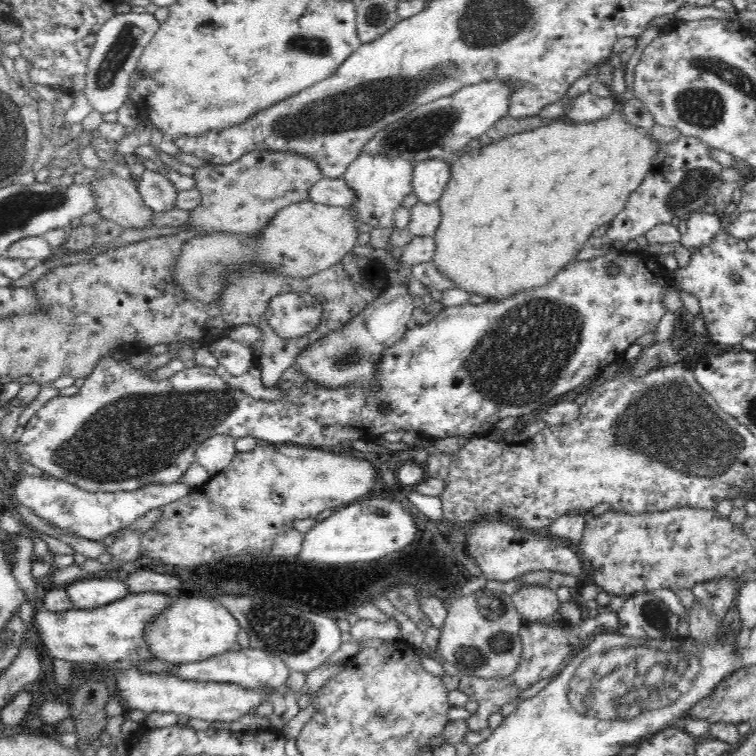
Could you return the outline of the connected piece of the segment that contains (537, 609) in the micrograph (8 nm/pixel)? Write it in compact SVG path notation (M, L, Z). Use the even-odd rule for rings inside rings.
M536 584L522 586L511 599L525 622L536 623L559 612L563 592Z

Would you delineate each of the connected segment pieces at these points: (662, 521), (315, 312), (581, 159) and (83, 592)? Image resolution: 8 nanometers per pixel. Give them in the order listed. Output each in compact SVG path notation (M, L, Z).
M676 507L634 515L610 510L602 516L593 516L588 512L586 520L584 534L574 548L580 553L580 557L592 566L594 584L610 596L627 598L630 595L651 593L661 588L673 591L682 588L692 589L696 583L720 580L728 576L737 579L747 574L748 560L755 554L755 547L742 530L743 526L721 518L716 509Z
M286 293L272 298L265 317L280 338L295 341L318 326L323 311L320 301L307 293Z
M615 109L610 116L596 122L563 122L561 118L562 116L558 116L540 128L518 132L493 144L482 146L474 152L464 153L451 163L451 179L442 196L437 200L441 210L441 221L433 237L436 242L436 254L432 266L436 265L438 271L448 277L457 289L465 290L470 295L483 296L487 300L500 301L522 290L546 287L556 274L577 258L594 230L614 220L614 217L625 207L630 194L642 184L643 178L652 170L652 159L658 152L660 142L653 139L650 131L630 124L620 109Z
M114 579L76 580L65 589L72 609L93 609L120 600L131 593L126 582Z

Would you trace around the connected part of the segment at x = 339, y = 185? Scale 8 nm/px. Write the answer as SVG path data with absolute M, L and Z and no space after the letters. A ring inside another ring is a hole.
M344 177L322 178L308 190L308 200L348 209L348 206L354 206L358 202L358 197L356 197L356 191L348 187Z

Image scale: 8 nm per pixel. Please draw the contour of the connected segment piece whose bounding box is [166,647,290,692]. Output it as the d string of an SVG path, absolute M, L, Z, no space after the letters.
M252 647L242 648L239 651L228 650L200 662L177 664L170 672L166 673L188 680L232 683L250 690L267 690L268 692L278 690L278 687L284 685L290 676L289 666L280 657L272 656L263 650Z

